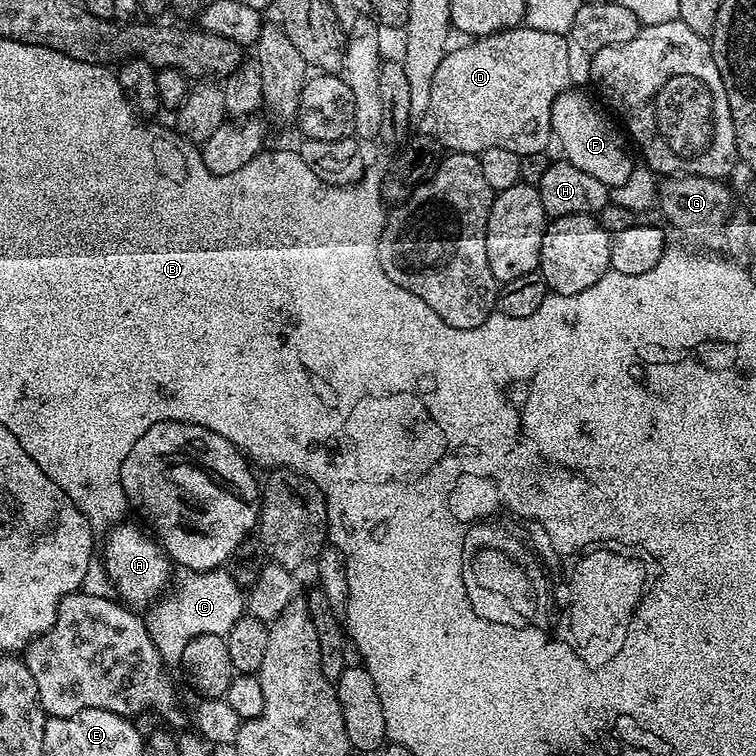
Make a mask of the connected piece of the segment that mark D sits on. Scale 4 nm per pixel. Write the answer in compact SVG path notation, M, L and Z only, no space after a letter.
M519 26L490 33L489 36L481 36L468 43L472 44L464 44L461 48L453 47L445 52L438 70L434 70L434 82L430 86L430 102L432 103L430 120L436 123L434 132L441 145L452 152L475 152L477 154L482 150L490 150L490 146L502 146L505 150L514 150L521 157L526 154L545 151L549 147L547 145L548 140L550 144L553 139L552 107L558 97L569 87L568 79L572 76L572 56L568 53L569 41L558 34L546 34L546 30L534 30L527 26Z

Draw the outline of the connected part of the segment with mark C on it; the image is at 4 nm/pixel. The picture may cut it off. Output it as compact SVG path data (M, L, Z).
M228 570L185 571L183 575L176 588L176 600L161 599L155 605L156 616L149 615L146 620L154 646L158 646L158 654L168 666L179 665L182 650L186 650L186 645L194 638L202 634L227 636L230 626L234 626L234 622L238 622L238 618L246 612L245 593L240 593L235 578Z

